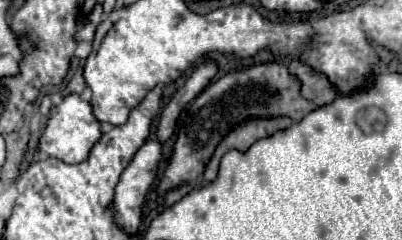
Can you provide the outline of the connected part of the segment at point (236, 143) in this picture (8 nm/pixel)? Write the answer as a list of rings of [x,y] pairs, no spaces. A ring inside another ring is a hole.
[[[277,116],[277,118],[249,118],[245,120],[243,124],[237,124],[233,126],[233,130],[219,142],[219,146],[215,148],[205,172],[203,172],[203,178],[207,182],[215,180],[217,176],[217,170],[219,170],[219,160],[221,156],[231,150],[231,148],[237,148],[237,150],[247,150],[253,142],[273,134],[275,130],[283,130],[287,126],[291,126],[293,120],[289,120],[287,116]]]

